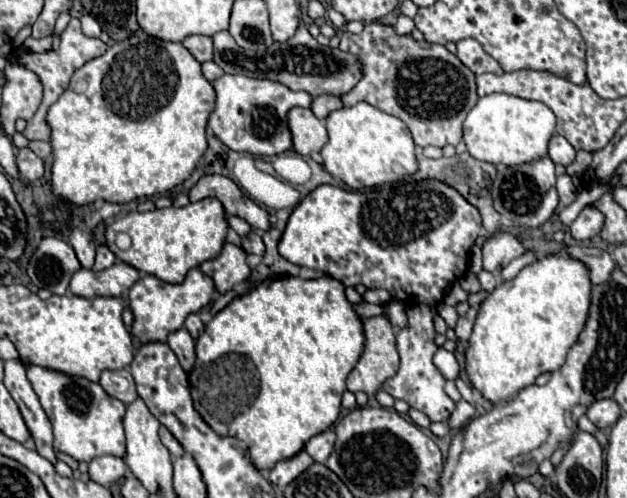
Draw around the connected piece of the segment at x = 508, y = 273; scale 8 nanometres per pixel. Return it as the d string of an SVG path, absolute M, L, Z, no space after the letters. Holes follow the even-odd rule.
M527 250L522 256L514 259L509 265L503 268L501 273L502 279L504 281L512 280L524 266L532 264L532 262L541 256L541 254ZM530 252L532 252L532 256L530 256Z

